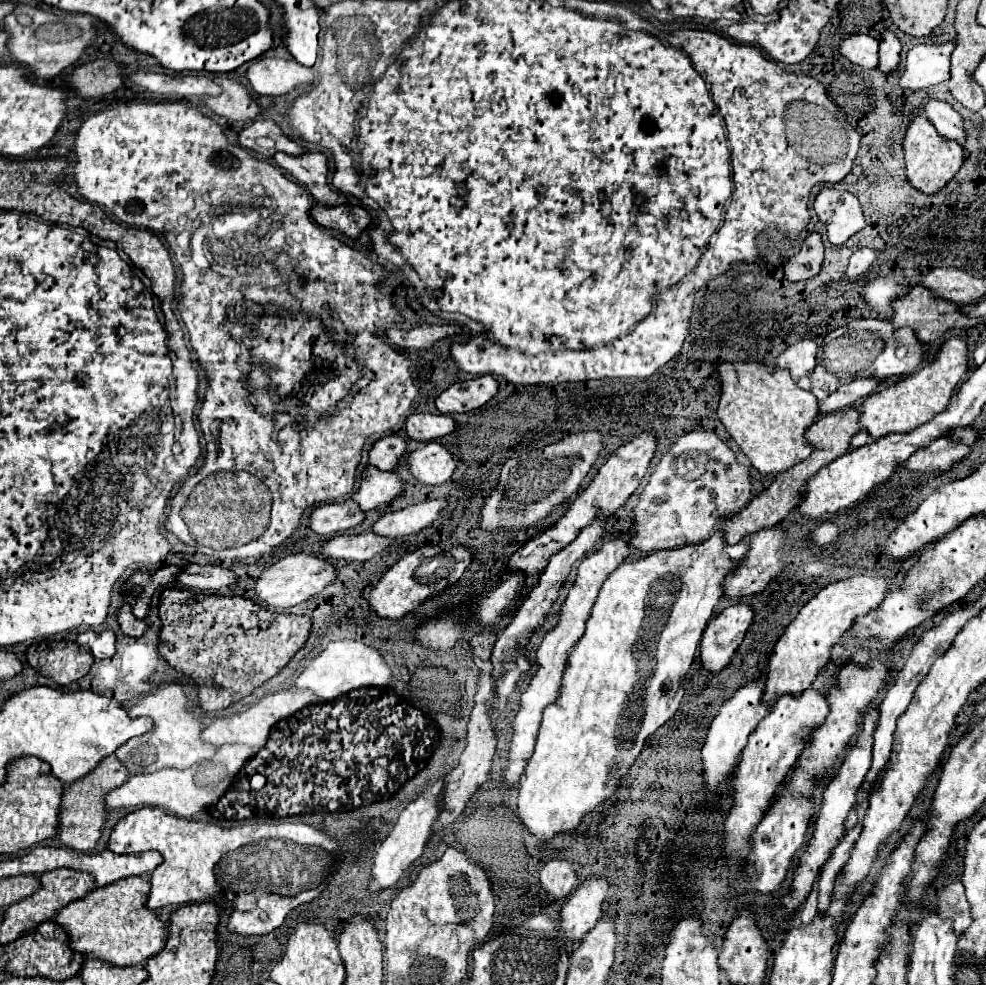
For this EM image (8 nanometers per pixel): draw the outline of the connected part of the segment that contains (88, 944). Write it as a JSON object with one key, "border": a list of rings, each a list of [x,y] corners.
{"border":[[[126,877],[112,885],[98,887],[86,897],[58,909],[54,923],[68,933],[72,951],[82,953],[86,959],[100,959],[114,967],[142,965],[166,943],[166,923],[144,905],[150,893],[148,885],[142,877]]]}

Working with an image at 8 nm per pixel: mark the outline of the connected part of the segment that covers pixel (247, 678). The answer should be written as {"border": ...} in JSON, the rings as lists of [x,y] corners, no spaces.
{"border":[[[166,589],[158,613],[162,621],[158,653],[170,667],[196,681],[202,711],[224,709],[274,677],[304,645],[312,625],[302,615],[278,617],[264,609],[254,611],[254,603],[238,595],[206,595],[188,589]]]}

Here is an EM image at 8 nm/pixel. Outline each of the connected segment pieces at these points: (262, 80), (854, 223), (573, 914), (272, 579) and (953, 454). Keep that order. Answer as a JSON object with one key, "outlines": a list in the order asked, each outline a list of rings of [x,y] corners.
{"outlines":[[[[258,57],[250,63],[246,77],[258,95],[284,95],[296,85],[312,81],[312,69],[294,59]]],[[[824,187],[814,199],[814,213],[824,223],[832,245],[846,243],[866,223],[858,199],[848,191]]],[[[590,877],[576,893],[566,901],[560,911],[560,931],[570,941],[580,941],[602,917],[602,903],[608,893],[608,881],[604,877]]],[[[296,553],[296,555],[286,555],[274,565],[270,565],[262,573],[262,577],[254,581],[254,591],[262,603],[268,603],[268,607],[288,609],[320,593],[328,583],[334,581],[334,577],[336,577],[336,571],[330,565],[330,561],[318,559],[314,555],[306,555],[306,553]]],[[[938,437],[928,443],[928,447],[918,449],[918,453],[912,453],[912,457],[906,459],[904,467],[914,471],[932,471],[940,469],[946,471],[960,459],[964,459],[970,453],[968,445],[956,443],[950,437]]]]}

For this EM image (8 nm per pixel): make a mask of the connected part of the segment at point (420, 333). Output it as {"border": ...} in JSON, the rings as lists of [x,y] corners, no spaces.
{"border":[[[422,323],[422,325],[416,325],[408,331],[402,331],[398,327],[392,327],[392,329],[386,329],[386,337],[390,343],[398,345],[398,347],[412,347],[412,349],[426,349],[430,347],[434,341],[438,339],[444,339],[448,335],[454,335],[454,333],[460,333],[462,329],[458,325],[428,325],[428,323]]]}

